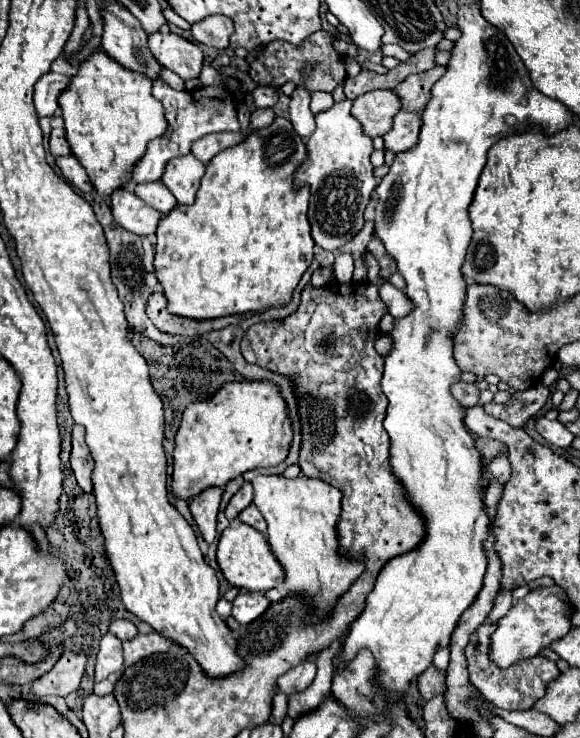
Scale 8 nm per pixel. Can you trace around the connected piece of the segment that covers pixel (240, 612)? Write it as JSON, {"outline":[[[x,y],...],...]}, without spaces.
{"outline":[[[241,590],[233,600],[233,618],[239,624],[249,624],[251,620],[259,618],[271,602],[265,598],[263,592],[249,592]]]}

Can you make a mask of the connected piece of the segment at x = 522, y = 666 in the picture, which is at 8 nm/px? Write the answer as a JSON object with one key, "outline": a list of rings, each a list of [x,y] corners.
{"outline":[[[481,624],[473,634],[471,640],[465,648],[465,656],[467,656],[467,668],[469,668],[469,680],[475,688],[479,688],[479,692],[483,694],[483,698],[491,700],[497,708],[503,710],[529,710],[547,690],[549,682],[553,682],[555,678],[559,678],[559,668],[553,660],[547,660],[543,656],[535,656],[529,660],[523,660],[511,668],[495,668],[495,664],[489,660],[487,656],[487,642],[489,636],[493,634],[495,624]]]}

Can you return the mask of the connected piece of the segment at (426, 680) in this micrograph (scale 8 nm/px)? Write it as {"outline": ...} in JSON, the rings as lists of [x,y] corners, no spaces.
{"outline":[[[429,666],[427,672],[423,672],[423,676],[419,676],[417,684],[419,684],[421,696],[425,700],[431,700],[435,694],[445,692],[445,672],[437,672],[433,666]]]}

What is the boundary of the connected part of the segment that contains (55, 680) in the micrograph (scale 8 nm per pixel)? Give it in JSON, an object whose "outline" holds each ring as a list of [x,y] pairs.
{"outline":[[[67,650],[61,654],[61,658],[55,662],[55,666],[43,674],[39,680],[33,682],[31,692],[35,698],[41,698],[45,694],[57,694],[67,696],[71,692],[79,690],[79,682],[85,674],[87,664],[87,652],[79,650]]]}

